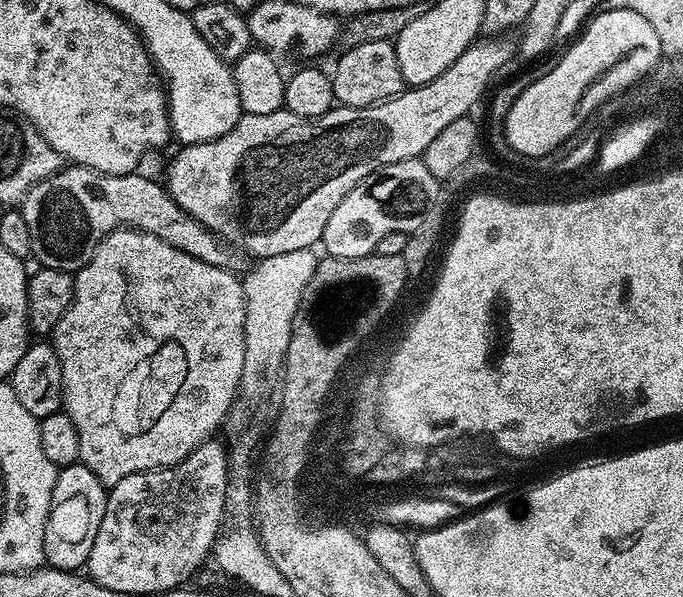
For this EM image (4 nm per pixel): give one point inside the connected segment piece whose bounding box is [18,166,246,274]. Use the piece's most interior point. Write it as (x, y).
(71, 213)

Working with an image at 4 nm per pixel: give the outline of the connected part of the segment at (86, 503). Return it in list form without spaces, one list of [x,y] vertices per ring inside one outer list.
[[[77,462],[57,471],[44,535],[47,567],[75,572],[87,565],[94,538],[98,538],[98,526],[102,526],[102,514],[106,514],[108,493],[106,485],[85,464]]]

